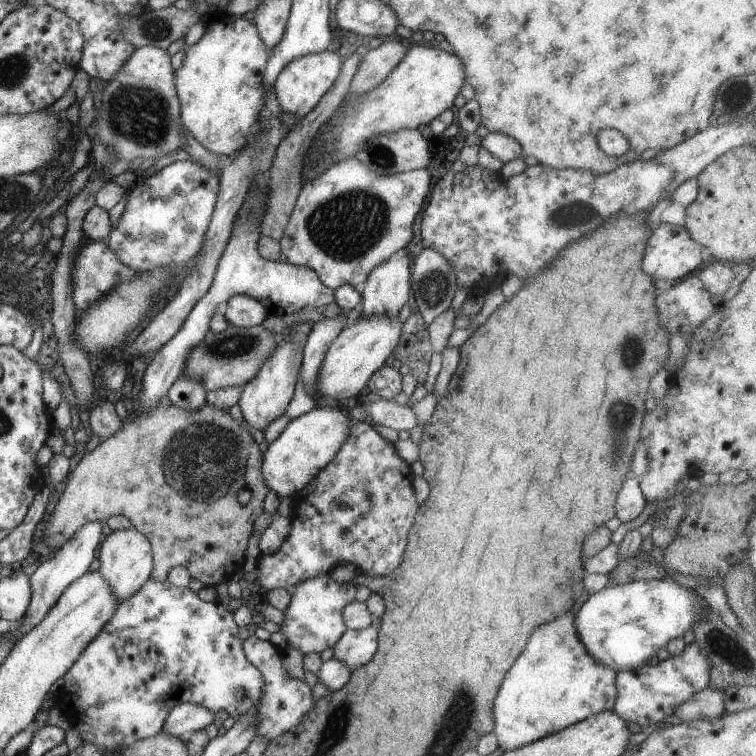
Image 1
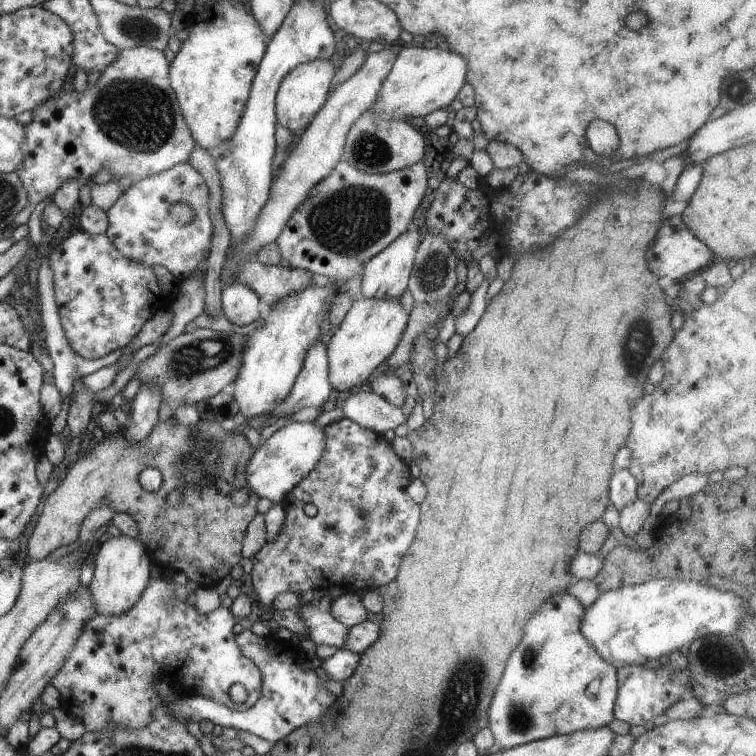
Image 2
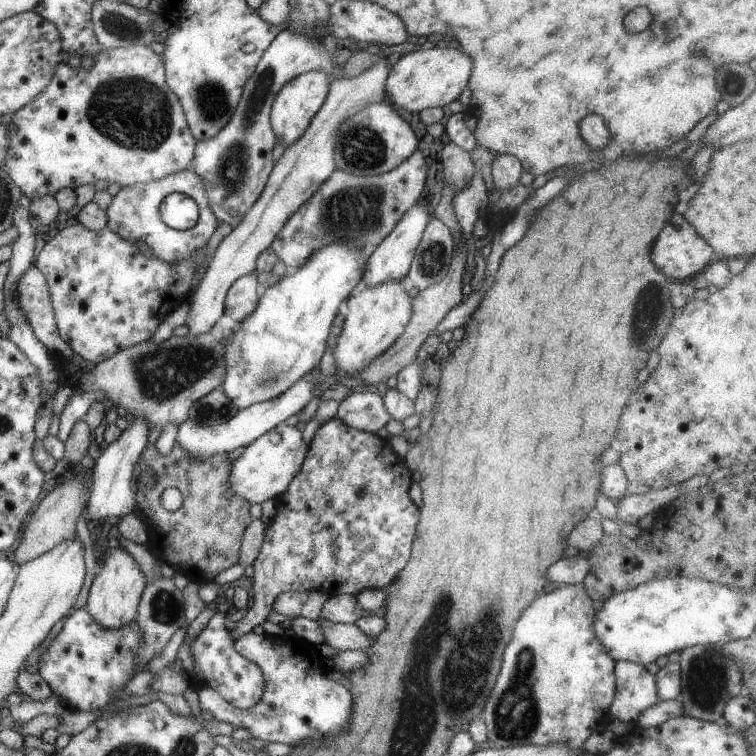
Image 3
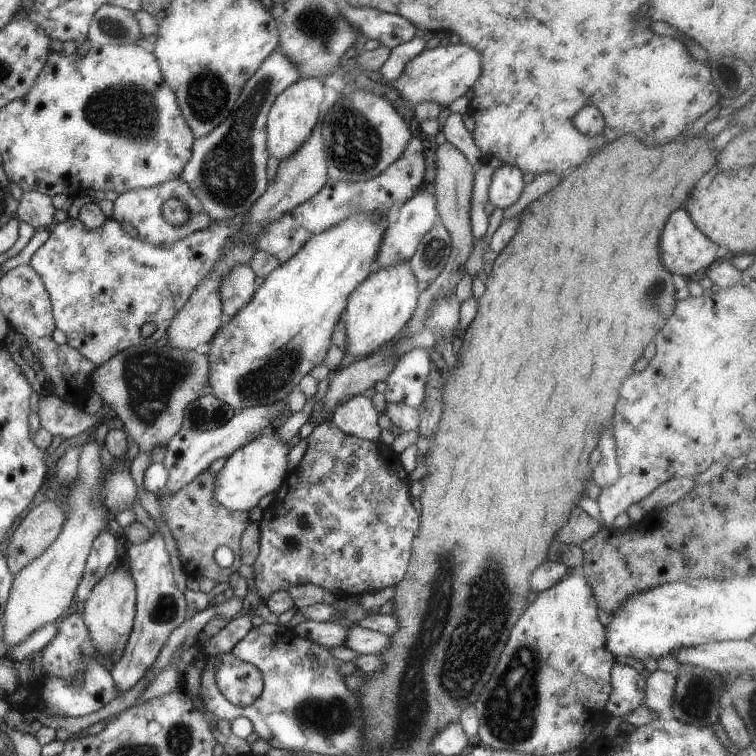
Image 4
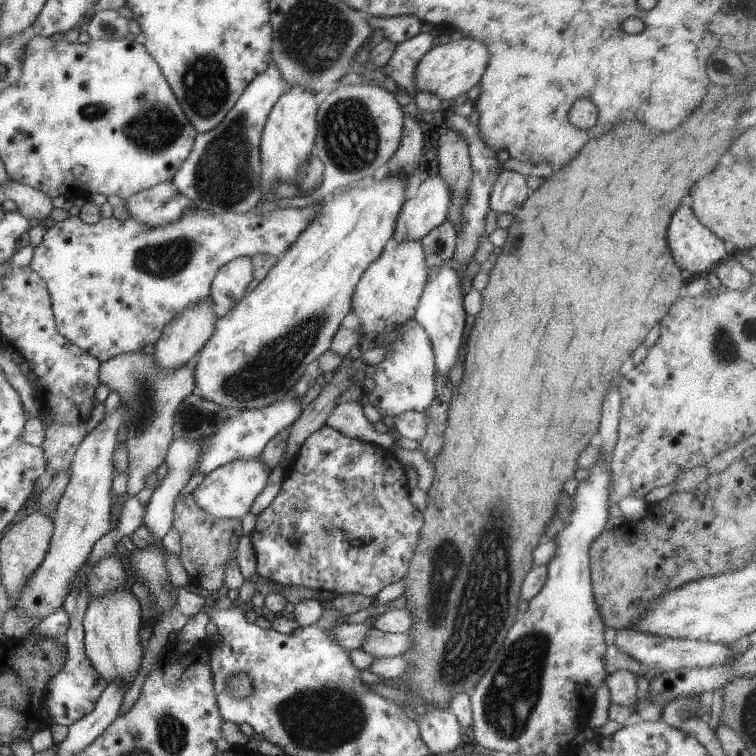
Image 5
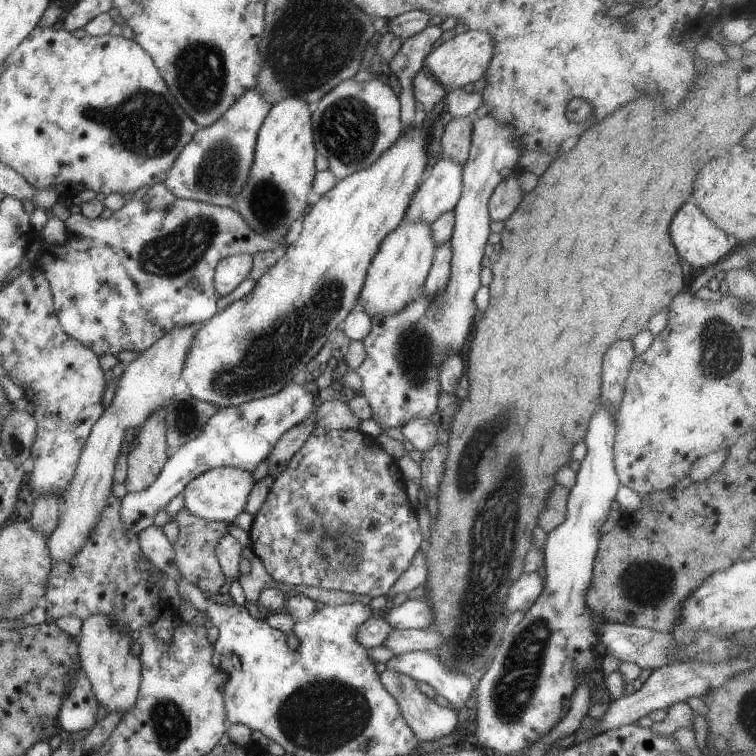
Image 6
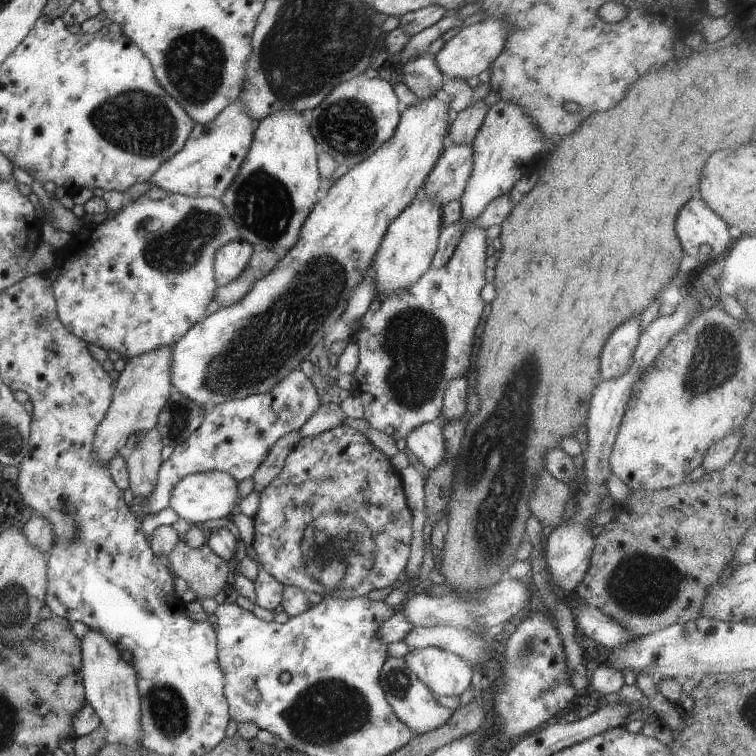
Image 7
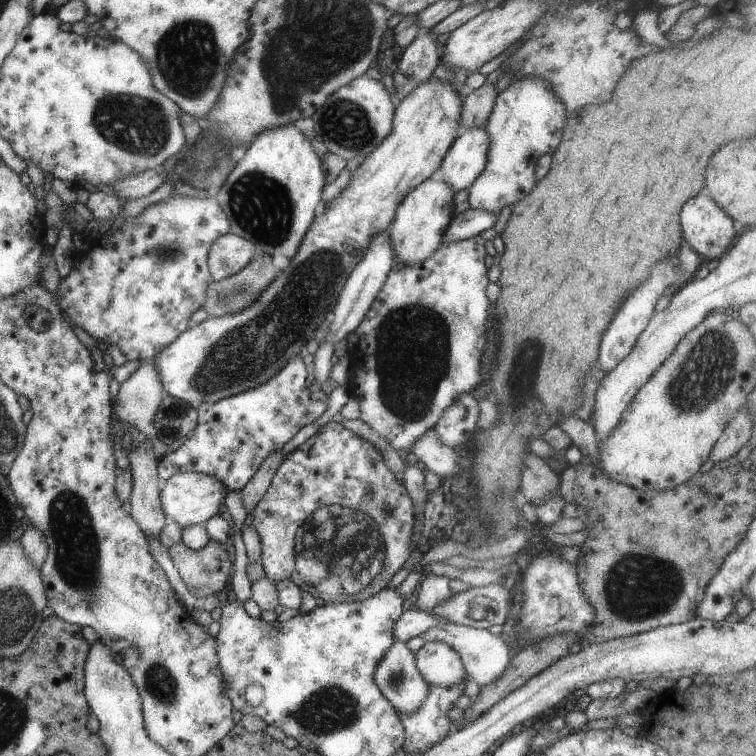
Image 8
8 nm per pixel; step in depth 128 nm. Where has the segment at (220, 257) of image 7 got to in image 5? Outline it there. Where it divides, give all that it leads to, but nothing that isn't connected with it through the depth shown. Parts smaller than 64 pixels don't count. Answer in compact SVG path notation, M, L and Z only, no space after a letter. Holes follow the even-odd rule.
M237 257L217 270L210 284L210 298L214 304L230 309L244 293L252 279L250 257Z

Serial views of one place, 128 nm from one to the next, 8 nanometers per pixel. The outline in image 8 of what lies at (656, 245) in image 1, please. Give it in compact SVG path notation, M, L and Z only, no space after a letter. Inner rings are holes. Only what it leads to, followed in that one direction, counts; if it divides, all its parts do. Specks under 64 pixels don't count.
M707 196L689 198L679 212L679 222L682 238L700 258L718 260L737 237L733 220Z

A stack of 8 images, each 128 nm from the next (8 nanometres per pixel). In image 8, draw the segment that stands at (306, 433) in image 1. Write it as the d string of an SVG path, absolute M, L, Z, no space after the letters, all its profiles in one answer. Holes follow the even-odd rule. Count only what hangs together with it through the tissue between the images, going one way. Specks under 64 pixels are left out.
M176 473L161 483L160 506L168 521L185 528L193 524L204 524L214 515L224 512L222 502L226 496L225 487L216 478L200 473Z

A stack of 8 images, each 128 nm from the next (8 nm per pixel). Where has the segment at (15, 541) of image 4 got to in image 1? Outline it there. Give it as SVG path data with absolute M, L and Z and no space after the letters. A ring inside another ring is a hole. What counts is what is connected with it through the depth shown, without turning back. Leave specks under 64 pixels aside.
M157 404L144 411L136 411L131 416L122 420L119 430L116 430L109 438L103 439L91 452L84 453L75 468L71 468L71 471L64 480L65 489L46 523L44 543L51 550L55 551L63 543L66 543L73 536L73 533L85 523L91 521L104 522L111 515L123 515L131 521L132 528L137 529L150 542L152 548L151 580L164 581L171 567L184 566L188 570L190 578L197 579L203 587L217 587L222 582L228 582L232 574L242 568L243 551L253 531L252 524L256 516L259 516L259 513L263 511L262 500L269 491L264 485L264 480L260 473L262 453L257 446L258 444L253 440L251 430L239 426L237 421L229 415L228 410L221 410L207 404L194 411L180 409L175 405L163 406ZM239 489L250 492L250 498L246 504L240 504L237 501L237 491Z

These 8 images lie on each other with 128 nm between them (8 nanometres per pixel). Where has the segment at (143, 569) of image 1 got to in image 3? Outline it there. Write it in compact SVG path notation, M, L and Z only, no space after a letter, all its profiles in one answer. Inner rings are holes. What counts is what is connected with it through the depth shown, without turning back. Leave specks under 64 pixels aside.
M108 548L100 562L100 570L94 576L84 609L103 629L118 629L133 622L137 604L146 584L137 562L121 548Z

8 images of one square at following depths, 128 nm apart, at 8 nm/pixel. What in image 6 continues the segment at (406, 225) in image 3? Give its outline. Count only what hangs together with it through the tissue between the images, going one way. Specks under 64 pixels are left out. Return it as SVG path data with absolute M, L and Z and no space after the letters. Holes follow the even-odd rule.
M449 158L435 162L411 196L402 221L431 224L441 214L453 210L460 196L462 168Z

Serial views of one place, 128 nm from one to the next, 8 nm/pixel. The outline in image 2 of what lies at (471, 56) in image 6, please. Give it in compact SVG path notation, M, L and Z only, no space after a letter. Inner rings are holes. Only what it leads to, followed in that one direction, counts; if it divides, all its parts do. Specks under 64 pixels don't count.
M400 47L391 70L383 79L377 98L369 109L384 119L398 121L404 121L407 116L423 118L434 110L444 109L465 83L465 62L465 58L450 49Z

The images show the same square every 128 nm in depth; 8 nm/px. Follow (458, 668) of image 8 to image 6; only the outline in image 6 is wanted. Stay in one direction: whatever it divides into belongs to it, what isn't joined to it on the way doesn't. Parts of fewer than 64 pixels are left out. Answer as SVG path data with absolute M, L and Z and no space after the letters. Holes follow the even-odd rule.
M412 651L389 658L381 667L411 676L417 683L429 685L455 710L464 707L471 696L472 684L467 676L451 672L437 656L430 651Z

